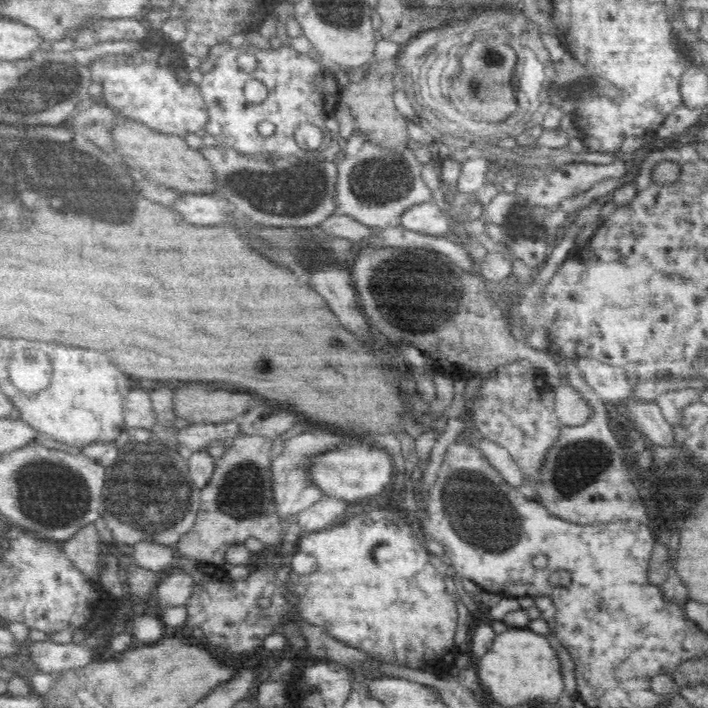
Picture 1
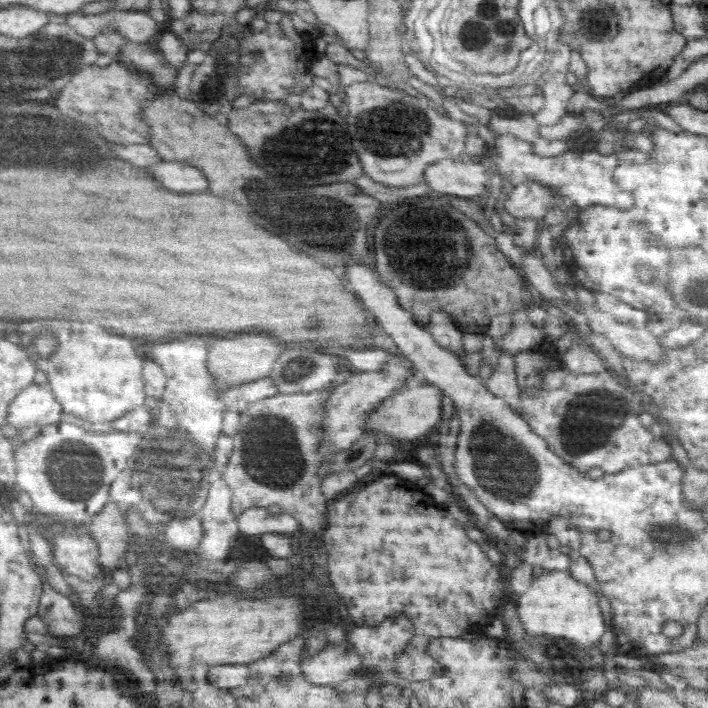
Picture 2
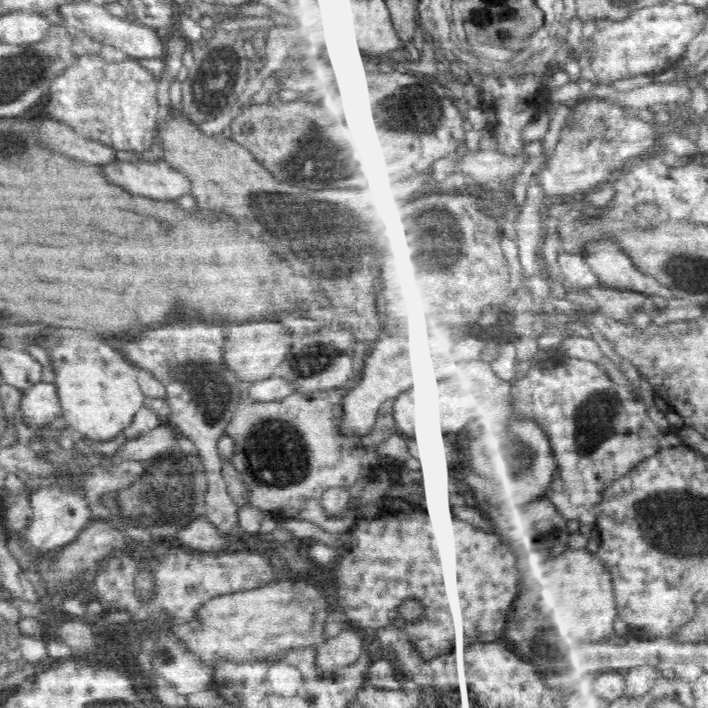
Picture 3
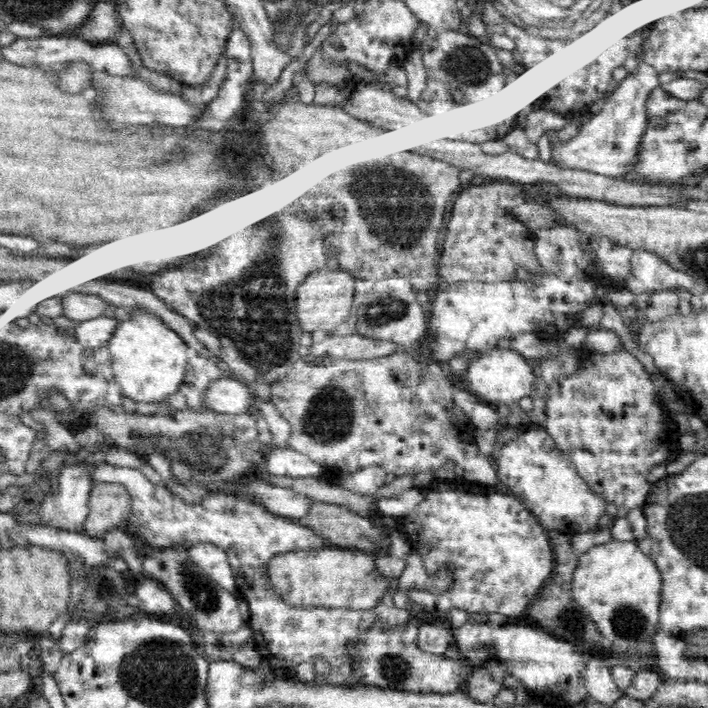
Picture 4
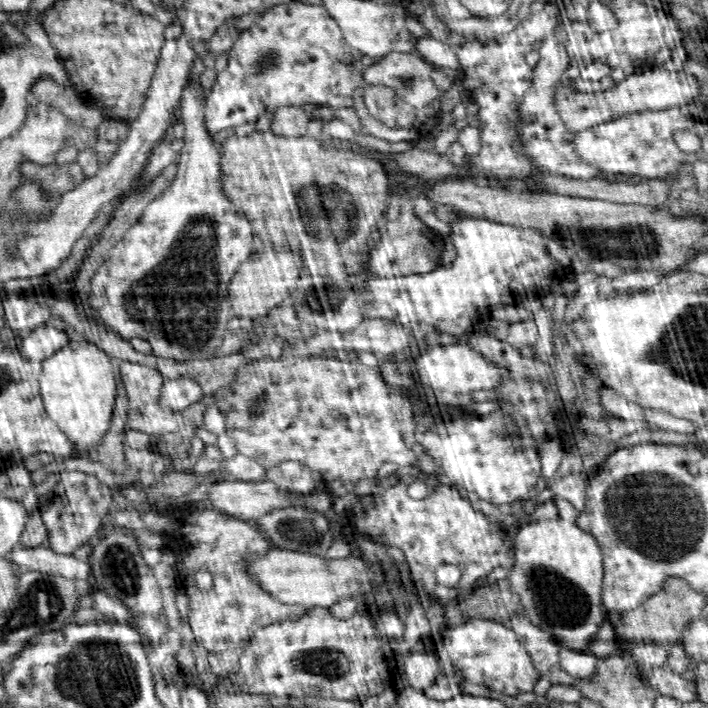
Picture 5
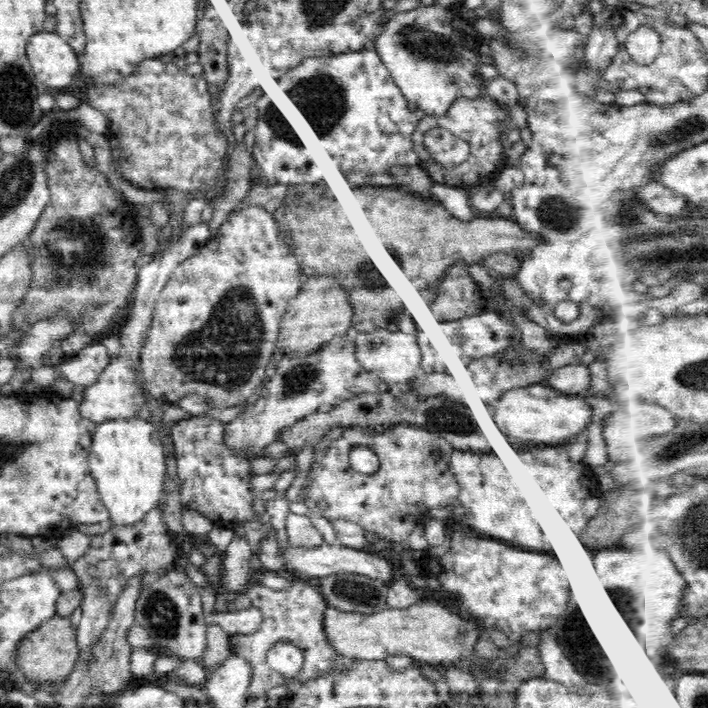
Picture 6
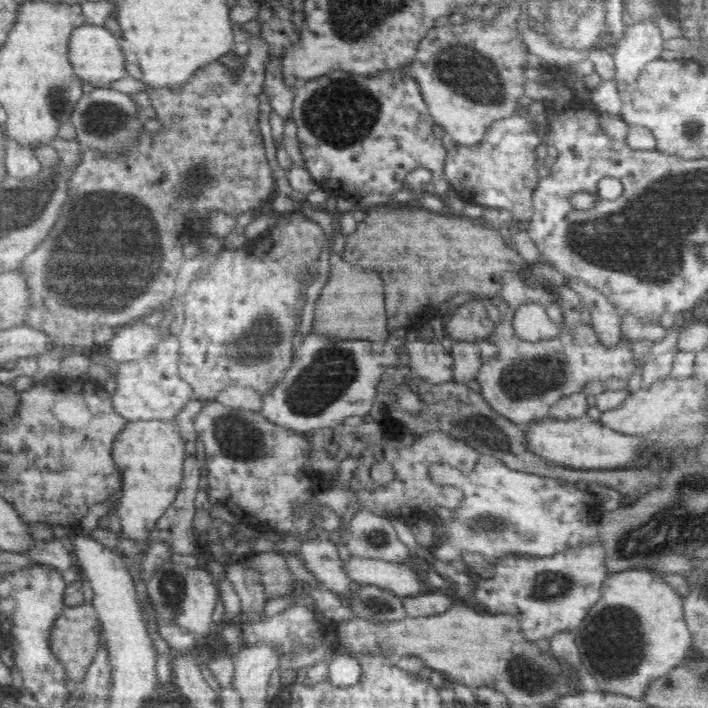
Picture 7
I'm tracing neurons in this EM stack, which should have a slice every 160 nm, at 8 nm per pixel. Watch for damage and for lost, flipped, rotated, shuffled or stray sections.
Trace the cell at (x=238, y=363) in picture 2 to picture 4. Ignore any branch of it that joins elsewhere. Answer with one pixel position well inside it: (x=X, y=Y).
(x=324, y=301)

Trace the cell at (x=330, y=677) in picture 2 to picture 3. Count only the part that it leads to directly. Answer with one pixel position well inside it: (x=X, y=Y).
(x=347, y=647)

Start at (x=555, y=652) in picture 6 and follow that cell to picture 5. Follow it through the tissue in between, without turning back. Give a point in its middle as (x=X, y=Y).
(x=540, y=644)

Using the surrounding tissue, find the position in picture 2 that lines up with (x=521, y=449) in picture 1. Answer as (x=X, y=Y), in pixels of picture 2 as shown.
(x=539, y=402)

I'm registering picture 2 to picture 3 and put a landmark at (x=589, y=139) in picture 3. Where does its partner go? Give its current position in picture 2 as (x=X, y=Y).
(x=581, y=148)

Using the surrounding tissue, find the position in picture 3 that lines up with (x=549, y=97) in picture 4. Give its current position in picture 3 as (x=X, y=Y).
(x=493, y=105)

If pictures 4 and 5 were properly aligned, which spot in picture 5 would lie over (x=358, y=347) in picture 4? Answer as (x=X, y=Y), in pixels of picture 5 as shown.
(x=282, y=347)

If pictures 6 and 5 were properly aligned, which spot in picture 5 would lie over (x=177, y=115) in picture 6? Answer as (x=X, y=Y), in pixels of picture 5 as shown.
(x=142, y=51)

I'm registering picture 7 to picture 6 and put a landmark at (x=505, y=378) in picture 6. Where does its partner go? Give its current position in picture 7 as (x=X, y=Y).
(x=516, y=403)

